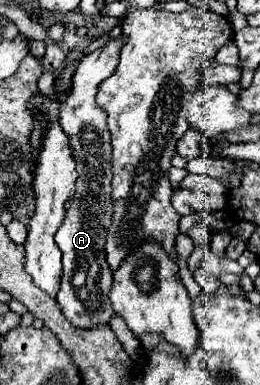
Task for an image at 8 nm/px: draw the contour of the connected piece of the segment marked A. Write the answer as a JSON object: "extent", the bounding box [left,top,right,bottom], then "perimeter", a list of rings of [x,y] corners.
{"extent":[56,35,124,329],"perimeter":[[[124,35],[108,41],[104,47],[82,57],[74,73],[74,85],[68,99],[60,105],[60,125],[68,133],[72,143],[72,155],[76,159],[76,193],[72,197],[72,209],[68,217],[56,231],[56,243],[64,253],[64,273],[58,291],[58,305],[64,317],[80,329],[92,329],[96,325],[106,325],[114,317],[108,293],[112,287],[112,271],[104,261],[104,233],[112,217],[110,203],[110,179],[112,179],[112,149],[110,133],[106,127],[106,113],[96,103],[96,89],[100,81],[110,77],[118,65],[120,51],[124,47]]]}

